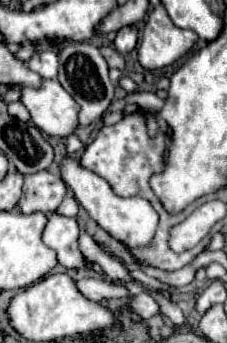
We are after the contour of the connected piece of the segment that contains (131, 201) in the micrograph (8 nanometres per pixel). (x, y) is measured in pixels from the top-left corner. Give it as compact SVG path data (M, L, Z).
M67 157L61 165L61 173L63 173L63 181L73 189L75 199L79 201L79 205L117 241L121 241L125 247L135 249L135 247L147 247L153 241L153 235L157 231L157 213L155 209L149 205L147 199L143 197L119 197L113 193L113 189L109 187L109 183L105 179L101 179L99 175L91 173L89 169L83 169L79 165L79 161Z

